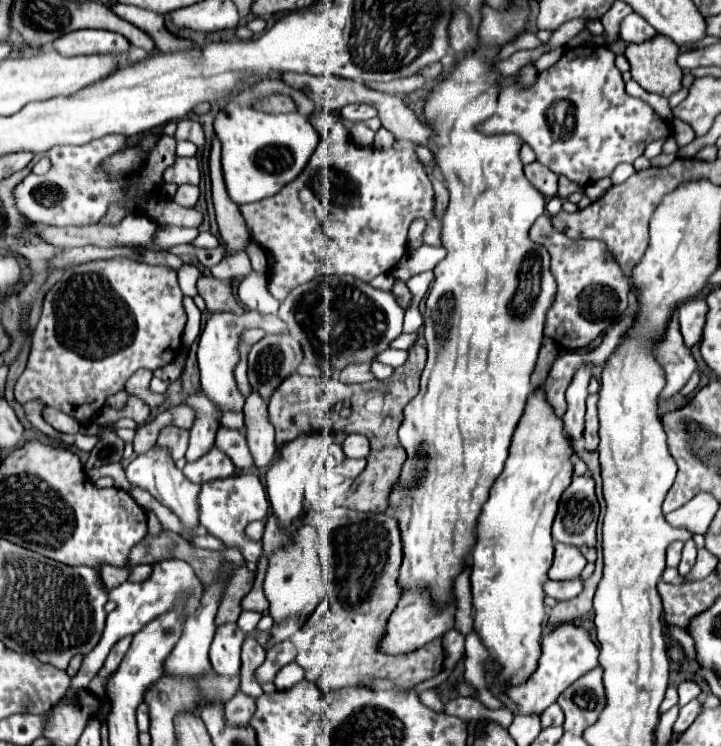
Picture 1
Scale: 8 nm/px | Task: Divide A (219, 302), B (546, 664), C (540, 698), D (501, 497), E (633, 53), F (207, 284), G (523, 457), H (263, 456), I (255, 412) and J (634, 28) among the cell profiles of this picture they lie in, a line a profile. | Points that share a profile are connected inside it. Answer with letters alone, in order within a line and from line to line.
A F
B C
D G
E
H I
J

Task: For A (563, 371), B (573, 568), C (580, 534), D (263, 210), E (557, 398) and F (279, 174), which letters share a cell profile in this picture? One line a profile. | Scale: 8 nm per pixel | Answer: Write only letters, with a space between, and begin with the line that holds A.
A E
B
C
D
F

